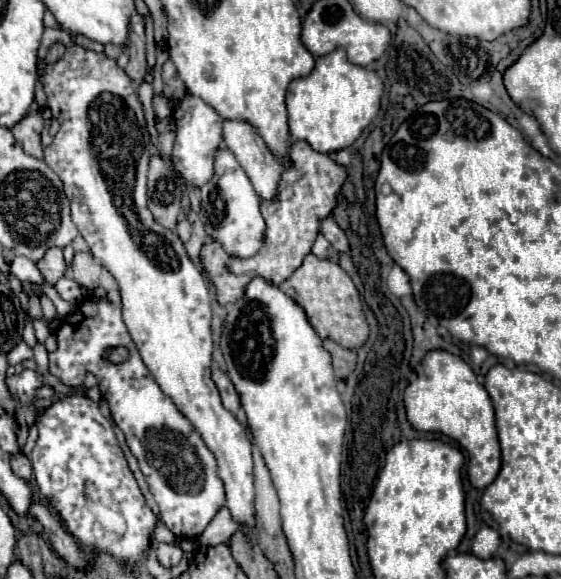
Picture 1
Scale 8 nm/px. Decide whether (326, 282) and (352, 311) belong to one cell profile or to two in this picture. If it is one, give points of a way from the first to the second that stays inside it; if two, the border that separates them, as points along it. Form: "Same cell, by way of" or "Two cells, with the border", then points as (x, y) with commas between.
Same cell, by way of (333, 302)

